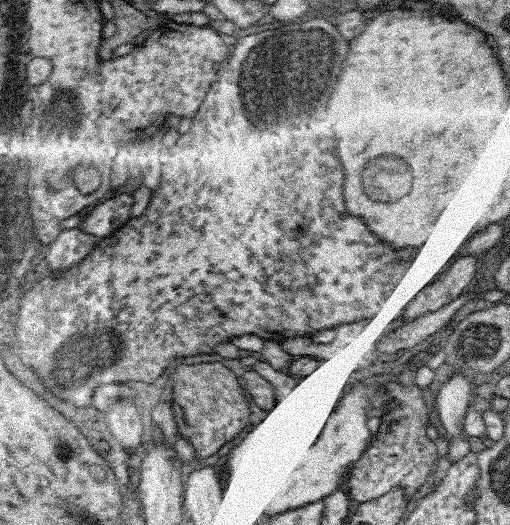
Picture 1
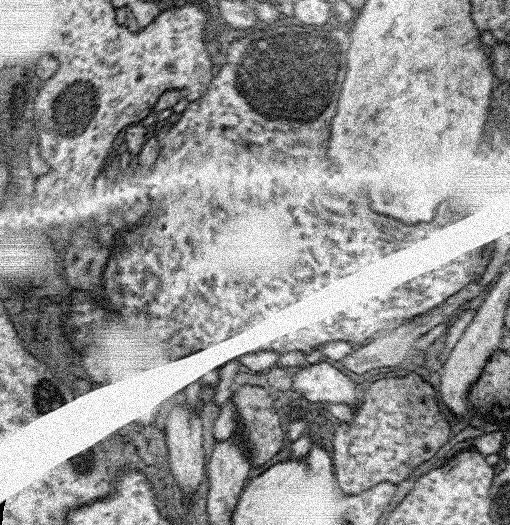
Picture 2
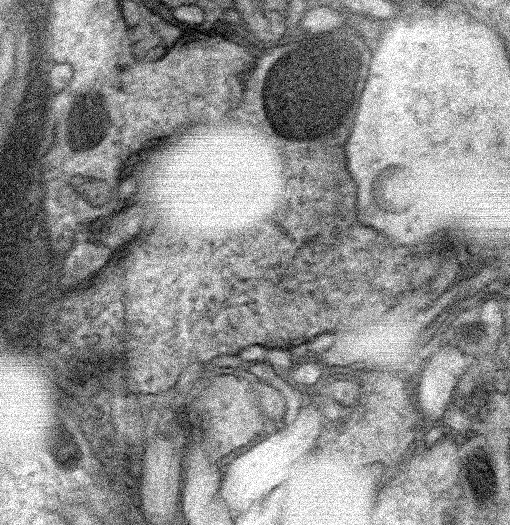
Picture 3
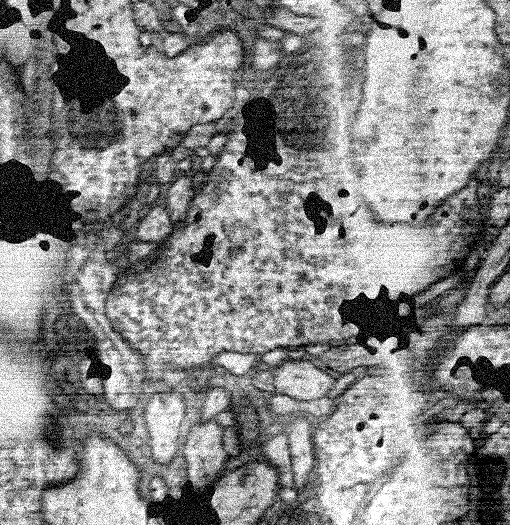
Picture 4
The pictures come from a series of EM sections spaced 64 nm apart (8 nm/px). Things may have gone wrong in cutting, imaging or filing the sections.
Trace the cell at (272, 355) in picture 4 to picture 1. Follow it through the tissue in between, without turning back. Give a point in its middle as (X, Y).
(277, 356)

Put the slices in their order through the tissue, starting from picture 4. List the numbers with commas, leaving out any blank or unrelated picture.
4, 2, 3, 1

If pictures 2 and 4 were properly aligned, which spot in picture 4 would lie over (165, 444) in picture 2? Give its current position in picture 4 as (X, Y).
(142, 433)

